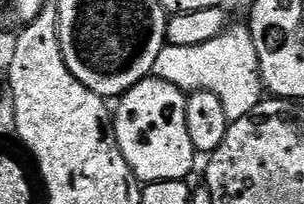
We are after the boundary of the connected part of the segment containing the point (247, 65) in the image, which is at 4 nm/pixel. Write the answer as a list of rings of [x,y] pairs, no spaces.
[[[226,26],[219,37],[207,41],[203,45],[190,47],[171,47],[166,45],[155,61],[153,75],[180,87],[186,93],[194,91],[210,91],[223,101],[223,109],[229,120],[247,117],[255,105],[259,105],[263,98],[263,84],[261,81],[261,66],[259,57],[255,53],[253,38],[248,26]]]

